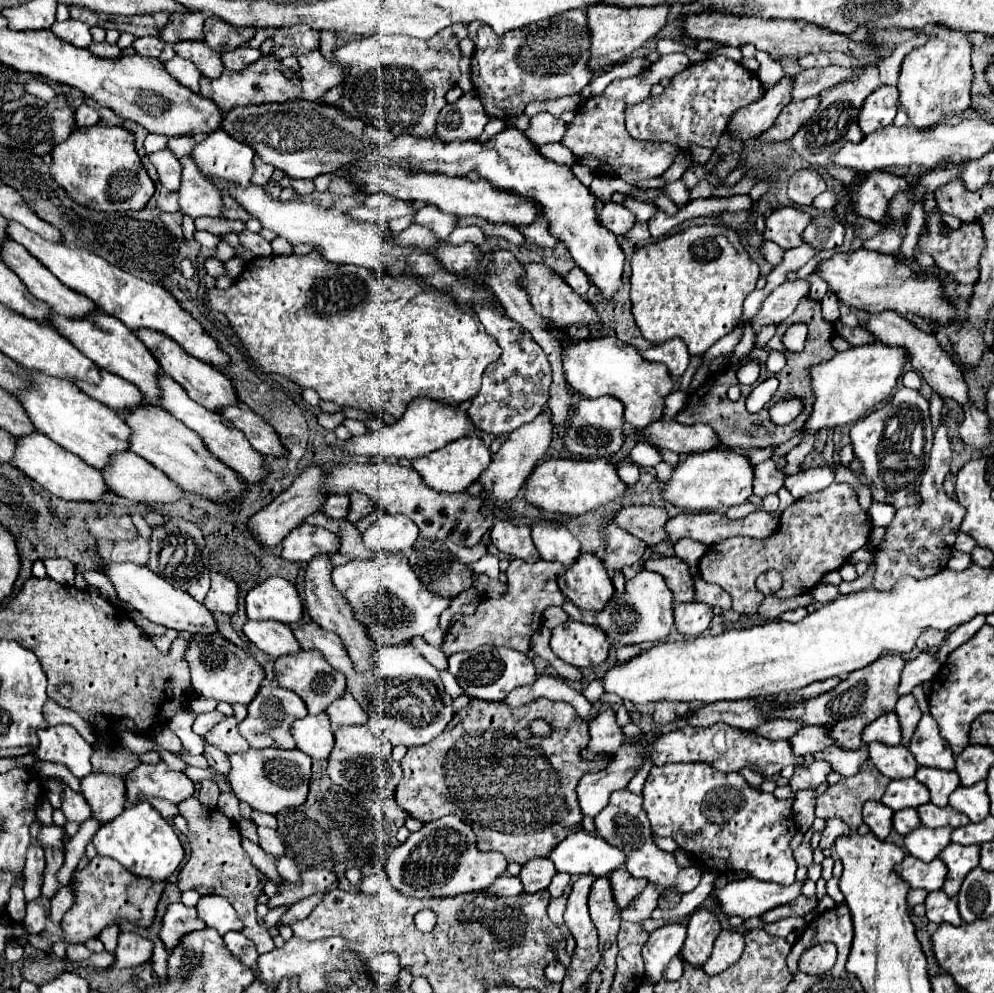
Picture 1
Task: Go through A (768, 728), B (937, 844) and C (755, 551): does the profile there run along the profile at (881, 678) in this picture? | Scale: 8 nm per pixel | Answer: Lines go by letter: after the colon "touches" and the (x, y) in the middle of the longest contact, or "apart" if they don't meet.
A: touches (793, 719)
B: apart
C: apart

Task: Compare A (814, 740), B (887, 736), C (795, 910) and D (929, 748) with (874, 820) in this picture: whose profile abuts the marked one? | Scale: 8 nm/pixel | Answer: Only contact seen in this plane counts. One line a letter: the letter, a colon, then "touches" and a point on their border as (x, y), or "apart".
A: apart
B: apart
C: apart
D: apart

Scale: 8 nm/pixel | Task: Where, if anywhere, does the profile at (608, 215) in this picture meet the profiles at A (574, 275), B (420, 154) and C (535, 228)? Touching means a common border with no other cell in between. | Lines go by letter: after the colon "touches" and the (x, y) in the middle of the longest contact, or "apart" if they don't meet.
A: apart
B: touches (604, 225)
C: apart

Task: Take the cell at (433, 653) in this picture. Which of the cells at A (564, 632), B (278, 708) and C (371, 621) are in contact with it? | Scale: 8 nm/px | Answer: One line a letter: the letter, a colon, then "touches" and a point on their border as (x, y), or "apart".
A: apart
B: apart
C: touches (411, 638)

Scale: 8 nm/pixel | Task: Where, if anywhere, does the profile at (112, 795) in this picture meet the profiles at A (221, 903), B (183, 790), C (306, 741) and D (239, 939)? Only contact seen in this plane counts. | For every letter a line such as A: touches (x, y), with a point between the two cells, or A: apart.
A: apart
B: touches (126, 790)
C: apart
D: apart

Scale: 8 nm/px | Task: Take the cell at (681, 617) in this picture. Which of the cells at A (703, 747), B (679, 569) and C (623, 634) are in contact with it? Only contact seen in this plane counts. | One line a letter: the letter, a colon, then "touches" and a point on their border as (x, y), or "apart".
A: apart
B: touches (684, 601)
C: touches (674, 617)

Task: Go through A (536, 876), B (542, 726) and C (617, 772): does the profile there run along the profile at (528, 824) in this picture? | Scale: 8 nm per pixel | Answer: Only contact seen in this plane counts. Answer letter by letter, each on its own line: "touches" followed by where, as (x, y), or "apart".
A: touches (534, 858)
B: touches (546, 722)
C: touches (580, 779)

